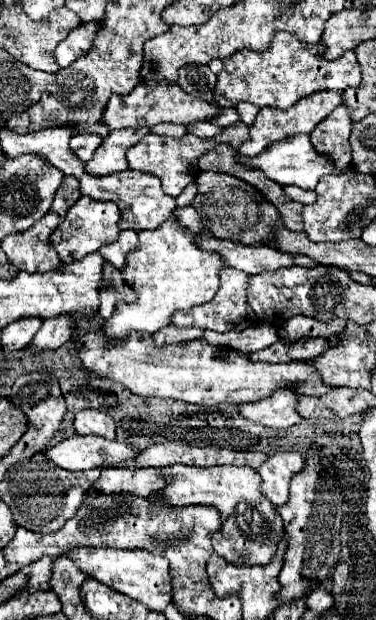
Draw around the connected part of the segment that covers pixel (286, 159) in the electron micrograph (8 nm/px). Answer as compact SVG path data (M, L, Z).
M296 134L296 136L290 136L286 140L280 140L276 144L272 144L270 148L266 148L266 152L262 152L262 156L256 156L256 158L246 158L246 156L240 156L240 160L246 164L246 166L256 166L260 168L270 180L276 180L278 184L286 186L286 184L294 184L294 186L300 186L302 190L316 190L316 184L322 176L326 174L336 174L338 168L336 164L320 154L314 144L310 142L310 136L308 134Z

